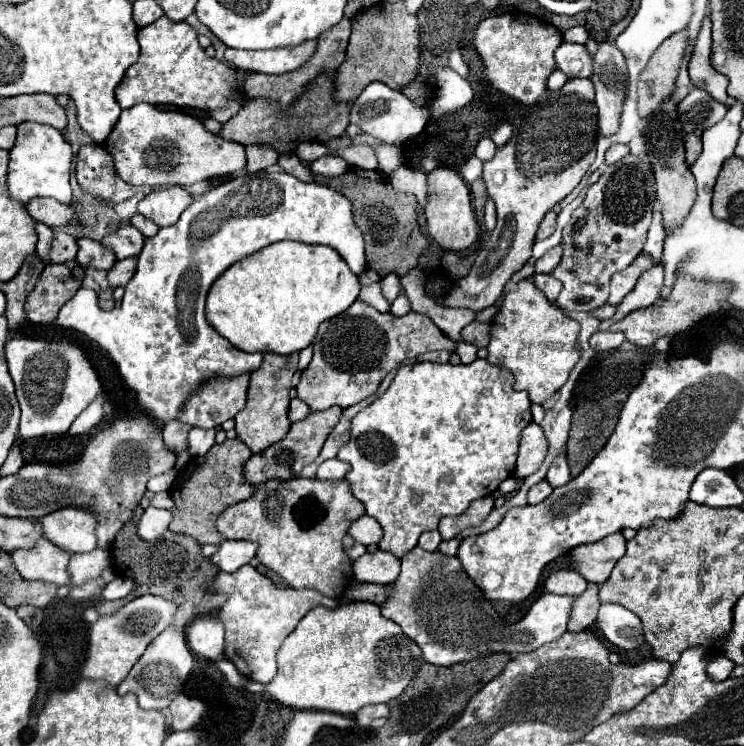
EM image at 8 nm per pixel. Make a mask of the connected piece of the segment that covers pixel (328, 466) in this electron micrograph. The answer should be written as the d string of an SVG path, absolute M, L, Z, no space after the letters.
M327 459L327 461L323 461L323 465L319 467L319 471L317 471L317 479L343 479L345 475L347 475L347 471L349 471L349 465L345 465L343 461L339 461L339 459Z

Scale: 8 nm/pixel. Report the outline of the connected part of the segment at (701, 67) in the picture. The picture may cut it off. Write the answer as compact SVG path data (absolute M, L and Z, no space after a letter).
M705 19L701 33L695 39L693 57L689 61L689 77L695 87L707 91L715 101L723 103L727 101L727 93L725 93L727 81L725 81L725 75L717 73L711 67L709 55L711 55L711 19Z

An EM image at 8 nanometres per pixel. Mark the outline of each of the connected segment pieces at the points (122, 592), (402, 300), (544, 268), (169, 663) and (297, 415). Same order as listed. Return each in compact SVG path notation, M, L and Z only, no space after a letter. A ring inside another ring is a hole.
M117 577L103 591L105 591L105 595L103 595L105 599L121 599L121 597L125 597L131 591L131 581Z
M401 293L401 295L391 303L391 311L393 311L395 315L407 315L407 313L411 311L411 303L409 303L409 299L407 299L405 293Z
M559 243L557 247L549 249L541 259L537 259L535 271L537 273L551 273L555 269L555 265L561 261L561 255L563 255L563 245Z
M185 601L179 605L175 619L181 619L181 625L171 625L165 633L161 633L153 643L149 643L147 651L143 657L133 665L129 675L117 685L117 693L135 693L139 699L141 709L165 709L181 691L187 675L191 673L193 667L193 653L187 647L185 635L183 635L183 625L191 621L193 617L193 601Z
M293 399L289 405L289 421L301 421L305 415L309 415L309 407L301 399Z

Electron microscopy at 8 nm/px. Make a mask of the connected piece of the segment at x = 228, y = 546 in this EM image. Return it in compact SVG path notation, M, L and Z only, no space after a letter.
M223 541L219 545L219 551L211 557L211 561L227 573L237 571L239 567L243 567L245 563L249 563L255 553L257 553L259 545L253 541Z

